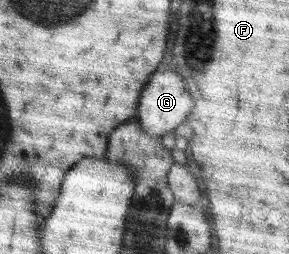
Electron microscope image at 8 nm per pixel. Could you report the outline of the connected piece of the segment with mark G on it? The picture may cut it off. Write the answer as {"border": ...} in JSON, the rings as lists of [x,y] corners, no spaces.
{"border":[[[173,70],[155,72],[139,98],[139,108],[137,108],[135,116],[141,129],[149,136],[163,137],[187,120],[189,113],[193,110],[193,105],[194,98],[188,90],[185,90],[185,82],[177,72],[173,72]]]}

